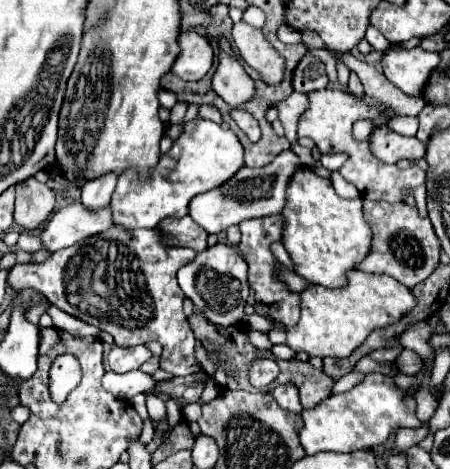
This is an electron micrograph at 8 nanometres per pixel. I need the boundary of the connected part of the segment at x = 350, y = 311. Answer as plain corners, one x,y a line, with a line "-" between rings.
358,269
348,273
348,285
342,289
326,289
322,285
312,285
310,289
302,291
300,297
302,317
298,325
284,331
284,325
276,323
274,333
270,333
270,341
272,345
284,343
296,353
306,351
310,357
316,355
322,359
344,359
352,355
352,351
360,347
374,329
396,323
416,307
416,297
412,295
410,287
388,275
372,275

